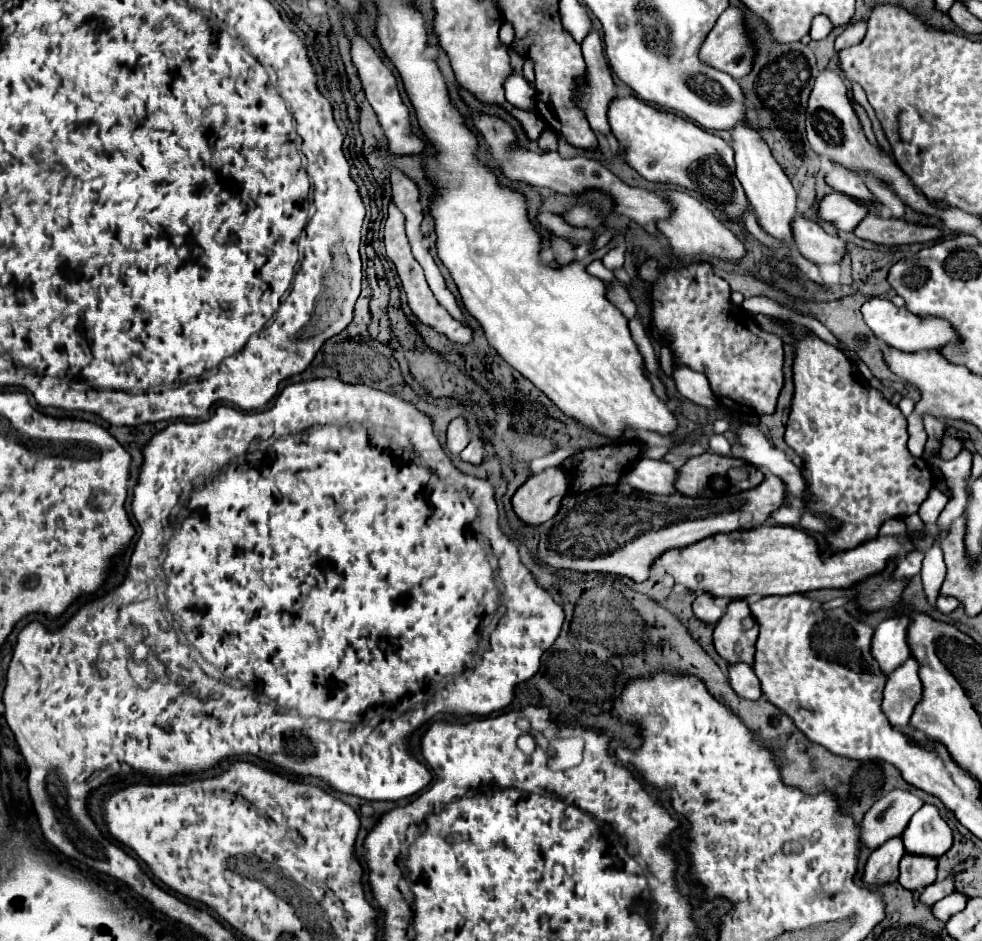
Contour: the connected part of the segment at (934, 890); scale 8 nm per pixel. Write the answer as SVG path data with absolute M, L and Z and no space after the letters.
M942 880L942 882L934 882L934 884L930 884L928 888L924 888L922 890L922 904L926 904L928 908L930 906L934 906L938 900L942 900L944 896L948 896L948 894L952 894L954 890L952 890L952 880Z

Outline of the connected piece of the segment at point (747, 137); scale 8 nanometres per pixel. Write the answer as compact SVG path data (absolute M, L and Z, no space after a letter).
M740 124L732 132L734 136L734 152L736 152L736 178L740 180L748 202L754 208L754 214L758 218L758 224L766 234L770 234L774 240L788 242L792 238L792 220L796 216L796 190L790 184L788 176L784 176L784 170L776 164L770 148L764 144L762 136L746 126Z

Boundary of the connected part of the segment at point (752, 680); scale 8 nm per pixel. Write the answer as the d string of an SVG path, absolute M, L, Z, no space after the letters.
M740 662L740 664L734 664L734 666L728 666L728 672L730 672L730 686L734 688L734 692L740 698L760 700L760 696L762 696L760 680L748 664Z

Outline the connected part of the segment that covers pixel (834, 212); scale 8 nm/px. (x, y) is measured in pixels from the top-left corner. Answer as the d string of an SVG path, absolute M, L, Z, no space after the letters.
M832 192L820 200L818 216L840 232L852 232L866 216L866 204L860 204L840 192Z

